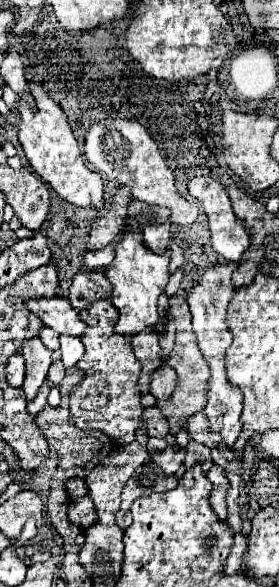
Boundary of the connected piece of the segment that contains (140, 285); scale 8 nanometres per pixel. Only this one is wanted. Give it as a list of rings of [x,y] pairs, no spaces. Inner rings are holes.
[[[131,230],[123,236],[123,240],[115,248],[115,260],[105,270],[107,280],[113,284],[111,302],[119,310],[119,322],[115,324],[115,332],[119,334],[139,334],[143,328],[155,328],[159,322],[157,316],[157,298],[165,292],[169,280],[169,254],[155,254],[143,244],[143,234],[139,230]]]

